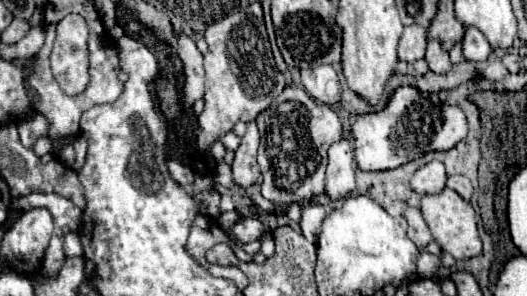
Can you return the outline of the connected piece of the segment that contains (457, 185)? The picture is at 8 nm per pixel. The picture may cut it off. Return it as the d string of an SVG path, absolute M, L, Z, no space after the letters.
M450 176L448 182L446 182L446 186L450 190L458 192L464 200L470 200L470 196L472 196L472 184L470 184L470 180L466 176Z

